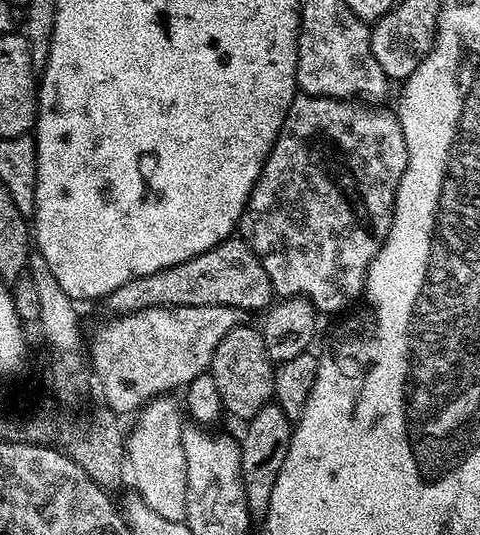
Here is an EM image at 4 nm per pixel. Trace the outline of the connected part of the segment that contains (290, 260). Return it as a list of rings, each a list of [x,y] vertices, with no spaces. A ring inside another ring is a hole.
[[[302,92],[296,93],[287,118],[283,121],[279,138],[275,141],[271,155],[267,157],[267,162],[263,165],[261,176],[253,188],[251,198],[247,202],[247,209],[244,210],[237,227],[242,241],[246,242],[248,248],[256,254],[260,264],[265,268],[271,286],[280,299],[305,298],[320,315],[323,315],[339,314],[342,310],[349,309],[358,298],[364,297],[367,274],[374,264],[375,257],[381,252],[388,236],[391,235],[391,226],[395,222],[395,197],[403,174],[407,171],[407,145],[399,123],[399,115],[394,109],[383,109],[387,108],[368,108],[366,105],[356,104],[351,100],[314,98]]]

